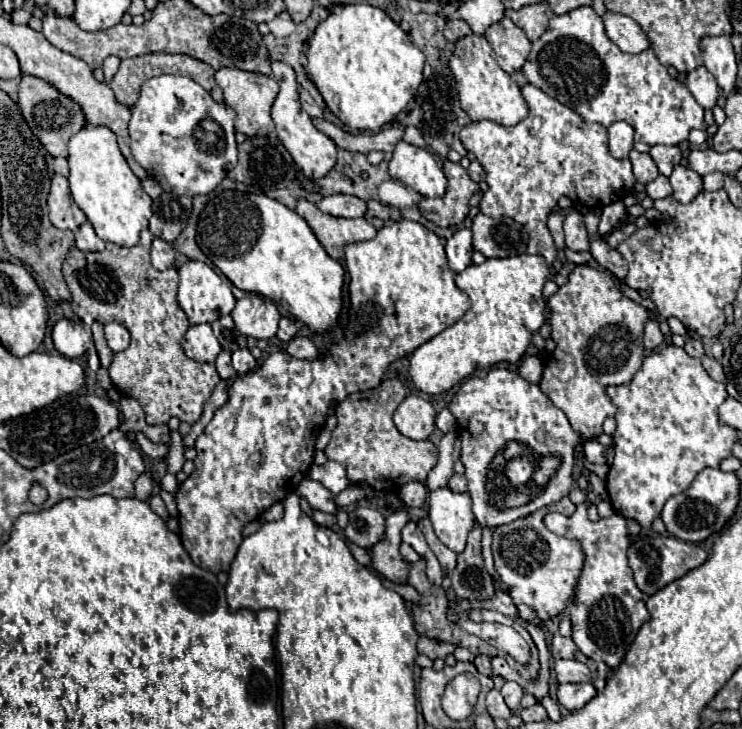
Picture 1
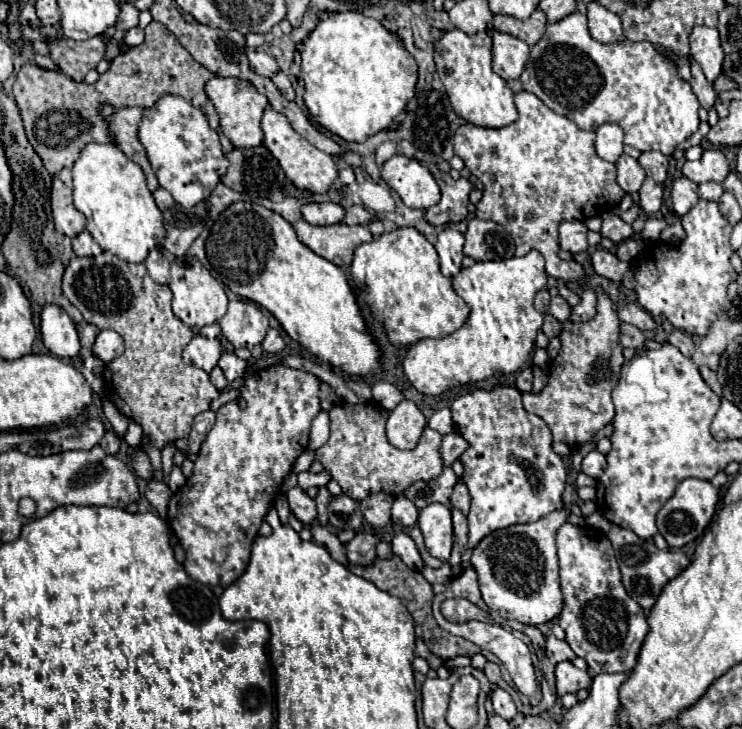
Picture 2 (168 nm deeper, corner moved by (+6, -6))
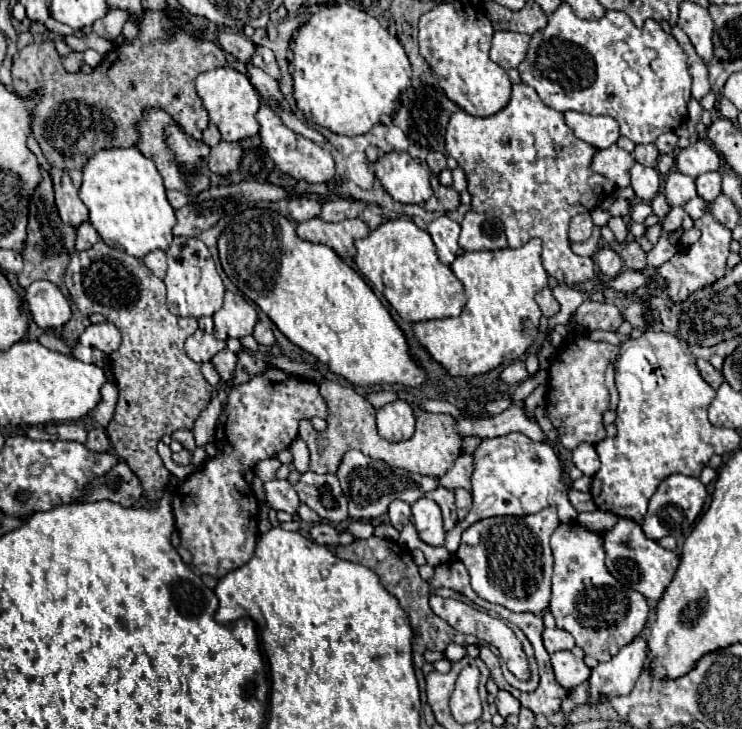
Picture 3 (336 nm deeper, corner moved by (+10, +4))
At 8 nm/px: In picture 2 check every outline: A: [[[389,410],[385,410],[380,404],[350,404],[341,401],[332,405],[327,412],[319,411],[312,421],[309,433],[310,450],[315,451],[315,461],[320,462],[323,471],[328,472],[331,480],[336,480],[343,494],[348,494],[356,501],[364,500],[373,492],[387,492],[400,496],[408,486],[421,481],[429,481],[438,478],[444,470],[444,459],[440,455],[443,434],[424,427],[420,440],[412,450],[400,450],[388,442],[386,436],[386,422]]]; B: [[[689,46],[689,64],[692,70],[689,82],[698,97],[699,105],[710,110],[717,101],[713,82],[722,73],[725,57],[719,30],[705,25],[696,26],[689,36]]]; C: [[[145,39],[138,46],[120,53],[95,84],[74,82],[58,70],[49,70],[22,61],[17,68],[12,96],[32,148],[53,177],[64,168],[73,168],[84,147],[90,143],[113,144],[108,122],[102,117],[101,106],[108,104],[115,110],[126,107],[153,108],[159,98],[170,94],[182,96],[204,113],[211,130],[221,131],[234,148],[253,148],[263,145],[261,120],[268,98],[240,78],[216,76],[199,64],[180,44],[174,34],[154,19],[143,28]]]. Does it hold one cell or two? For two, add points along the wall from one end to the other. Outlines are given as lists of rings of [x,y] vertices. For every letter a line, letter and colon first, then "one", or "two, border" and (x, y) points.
A: two, border (327, 412), (328, 438), (321, 446), (314, 450)
B: two, border (691, 57), (701, 68), (703, 75), (712, 83)
C: two, border (215, 75), (204, 85), (204, 93), (218, 116), (219, 130)

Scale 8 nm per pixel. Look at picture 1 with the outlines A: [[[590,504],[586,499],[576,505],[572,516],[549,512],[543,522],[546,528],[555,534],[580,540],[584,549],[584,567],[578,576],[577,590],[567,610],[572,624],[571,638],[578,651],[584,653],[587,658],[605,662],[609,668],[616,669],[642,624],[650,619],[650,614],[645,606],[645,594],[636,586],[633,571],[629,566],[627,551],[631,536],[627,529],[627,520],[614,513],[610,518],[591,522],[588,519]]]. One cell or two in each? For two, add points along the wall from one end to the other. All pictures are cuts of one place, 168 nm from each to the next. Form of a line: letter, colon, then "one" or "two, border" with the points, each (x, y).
A: one

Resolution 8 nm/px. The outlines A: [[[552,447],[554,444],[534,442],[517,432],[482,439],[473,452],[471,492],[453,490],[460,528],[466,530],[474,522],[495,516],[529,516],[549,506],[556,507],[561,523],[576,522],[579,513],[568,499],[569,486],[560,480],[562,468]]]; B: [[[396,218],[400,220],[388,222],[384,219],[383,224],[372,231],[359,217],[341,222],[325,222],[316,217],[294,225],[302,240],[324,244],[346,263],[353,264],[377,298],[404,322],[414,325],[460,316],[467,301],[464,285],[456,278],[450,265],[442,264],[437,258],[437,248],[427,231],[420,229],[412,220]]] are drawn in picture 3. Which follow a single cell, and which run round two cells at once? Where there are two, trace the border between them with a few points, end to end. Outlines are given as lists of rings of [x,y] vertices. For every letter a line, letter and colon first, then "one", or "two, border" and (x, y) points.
A: two, border (471, 492), (472, 505), (465, 516), (459, 520)
B: two, border (370, 230), (364, 237), (359, 237), (354, 242), (356, 253), (352, 260), (353, 263)

